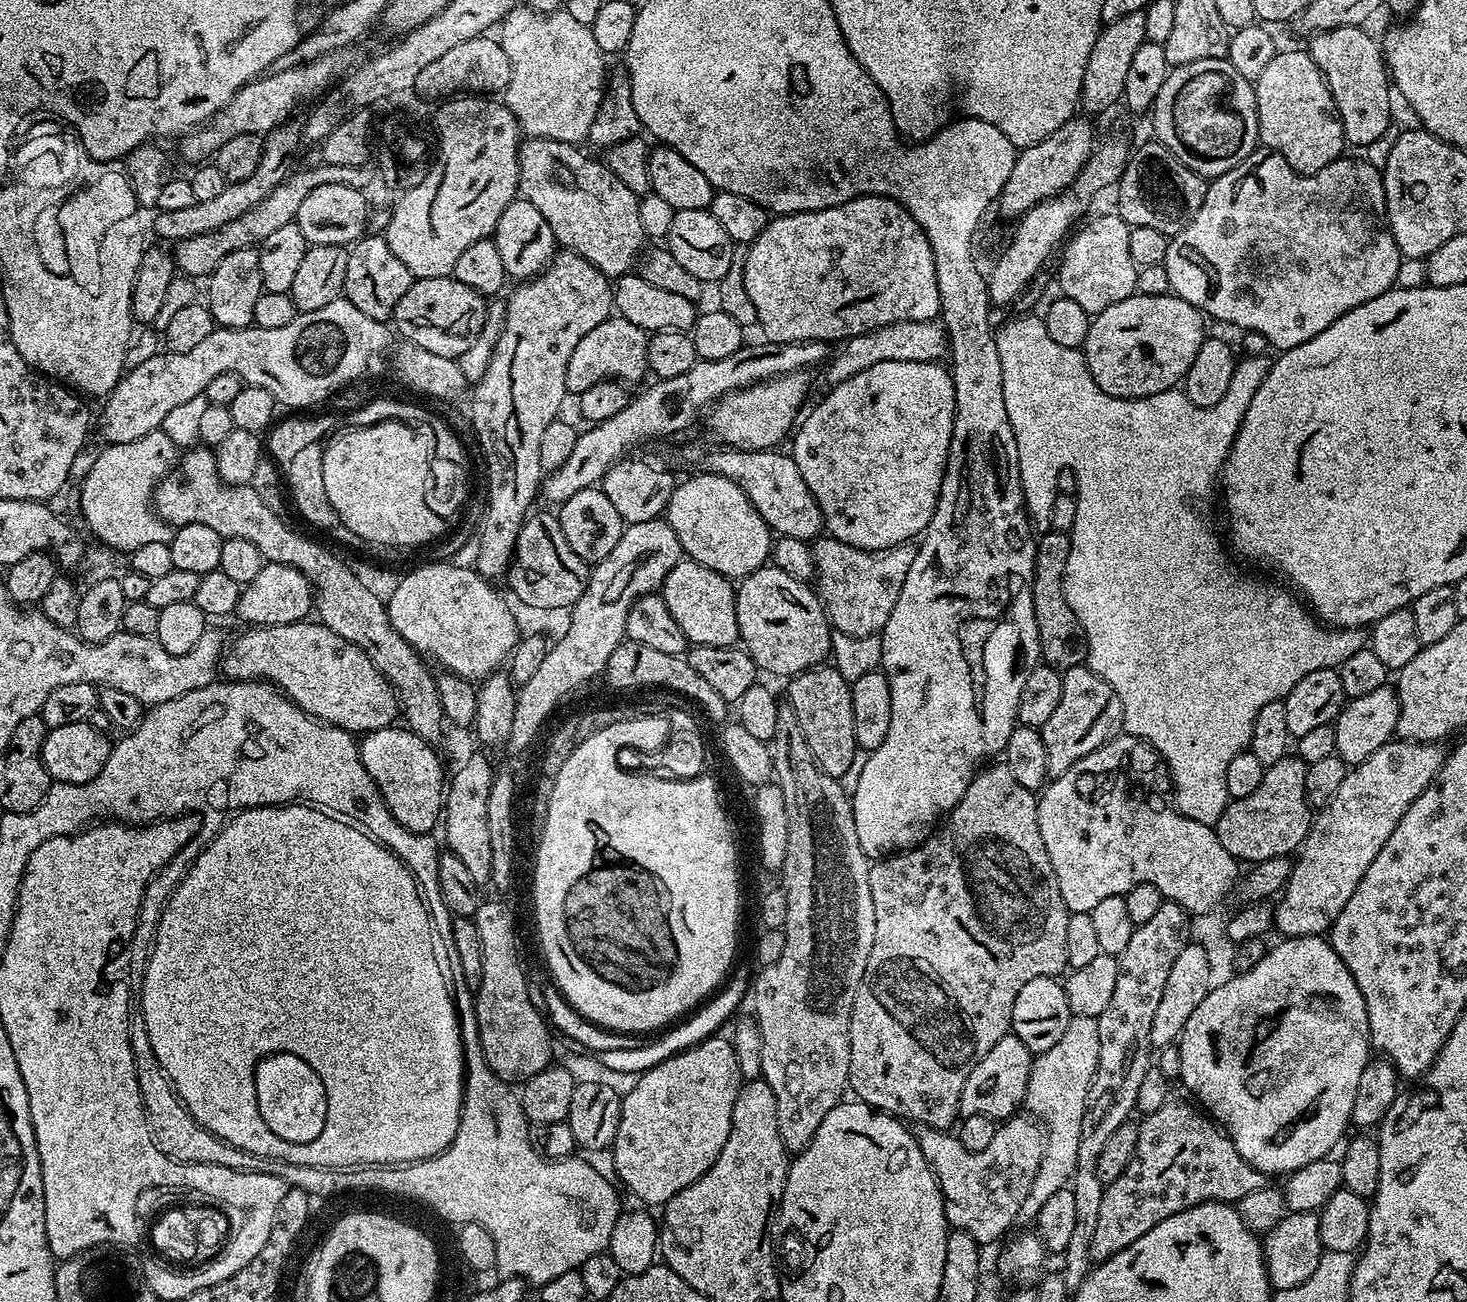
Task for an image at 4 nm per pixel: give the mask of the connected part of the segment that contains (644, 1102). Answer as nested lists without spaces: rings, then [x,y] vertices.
[[[711,1035],[684,1051],[676,1052],[661,1064],[639,1073],[634,1080],[636,1085],[628,1093],[623,1093],[618,1134],[612,1143],[611,1152],[616,1176],[641,1200],[641,1205],[667,1204],[670,1198],[674,1198],[674,1194],[678,1194],[678,1190],[702,1178],[702,1174],[714,1166],[722,1146],[726,1146],[742,1077],[731,1039],[724,1037],[723,1040],[721,1036]]]

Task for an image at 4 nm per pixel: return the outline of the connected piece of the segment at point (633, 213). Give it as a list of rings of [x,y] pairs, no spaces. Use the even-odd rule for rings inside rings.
[[[533,136],[525,139],[518,154],[519,195],[529,200],[537,210],[542,210],[542,218],[546,218],[550,230],[556,236],[557,245],[579,253],[606,277],[629,275],[646,244],[642,222],[638,219],[640,196],[631,192],[604,162],[587,156],[582,149],[583,147],[575,144],[558,142],[550,138]]]

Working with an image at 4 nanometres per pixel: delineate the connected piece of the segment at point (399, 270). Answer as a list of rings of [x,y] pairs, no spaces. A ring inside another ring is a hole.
[[[365,234],[348,248],[348,261],[346,262],[346,282],[344,283],[344,296],[362,314],[370,314],[370,318],[387,321],[393,310],[398,306],[402,294],[410,290],[413,276],[398,258],[394,258],[394,250],[390,250],[383,235]]]

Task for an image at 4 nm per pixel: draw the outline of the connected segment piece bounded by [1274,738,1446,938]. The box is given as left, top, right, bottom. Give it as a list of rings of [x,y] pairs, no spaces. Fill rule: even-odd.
[[[1393,738],[1374,750],[1374,754],[1361,764],[1349,767],[1346,778],[1342,778],[1342,786],[1338,786],[1338,794],[1334,794],[1327,806],[1315,813],[1308,836],[1298,849],[1290,878],[1282,895],[1275,901],[1274,928],[1277,933],[1281,932],[1281,937],[1324,936],[1331,929],[1346,902],[1350,902],[1354,890],[1358,890],[1358,882],[1362,882],[1366,870],[1370,870],[1370,862],[1378,858],[1378,850],[1382,850],[1390,834],[1394,834],[1394,826],[1398,826],[1402,814],[1406,814],[1414,798],[1432,785],[1432,779],[1440,773],[1446,759],[1446,752],[1440,748],[1443,747],[1439,743],[1419,744],[1417,740]]]

